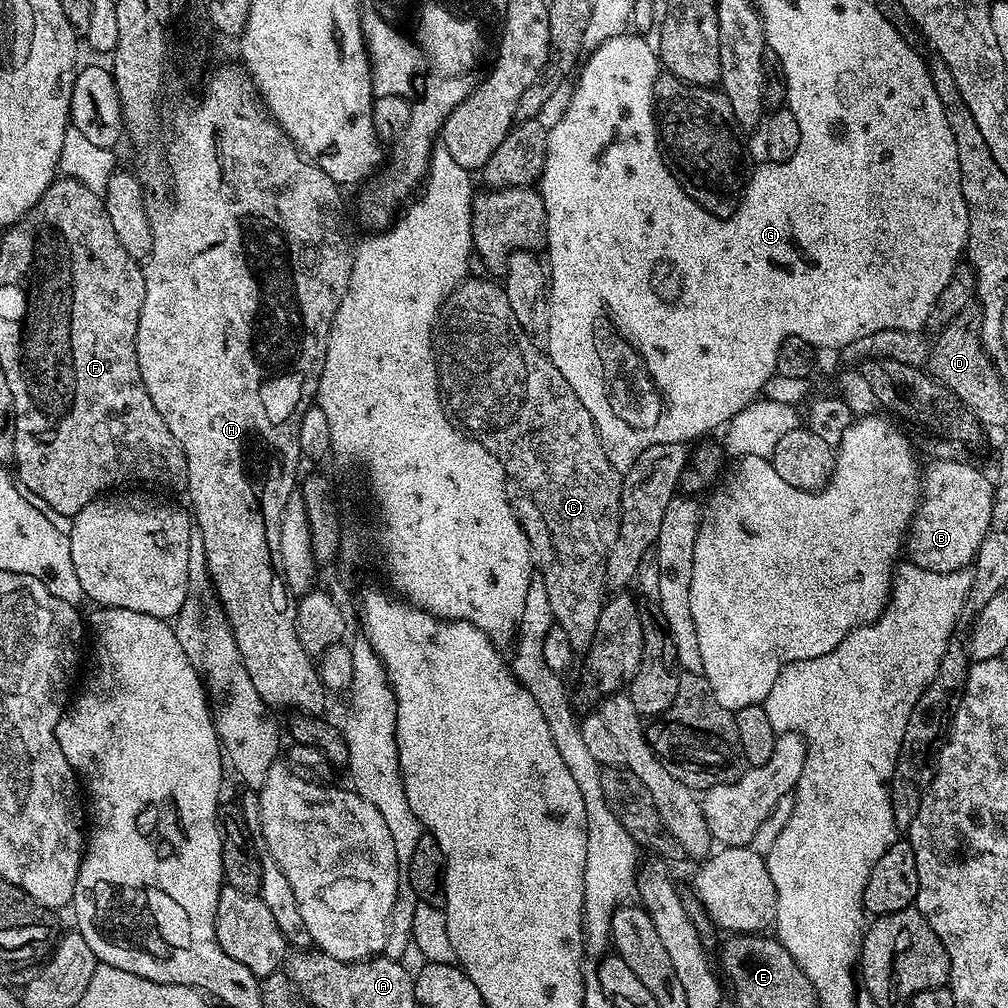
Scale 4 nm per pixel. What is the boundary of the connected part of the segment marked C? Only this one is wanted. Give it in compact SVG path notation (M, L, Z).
M465 278L461 284L451 292L446 298L446 302L440 308L438 323L434 329L434 355L436 357L436 371L440 377L440 402L444 405L445 412L448 413L449 420L457 428L468 433L472 439L476 440L498 462L502 462L502 470L506 474L506 494L508 495L508 505L512 507L514 514L522 530L528 539L528 545L532 551L532 562L535 571L546 582L546 595L550 597L550 610L552 611L553 621L570 638L570 646L573 653L587 653L590 642L594 638L594 626L598 626L598 614L600 606L604 603L606 596L606 558L610 546L614 546L614 538L620 525L620 482L621 473L615 463L610 458L606 458L606 450L600 441L598 430L594 426L594 418L590 418L590 410L578 402L578 394L570 390L570 382L558 374L558 370L548 359L536 343L518 326L518 318L514 310L510 310L510 298L506 298L503 287L492 280L472 280Z

